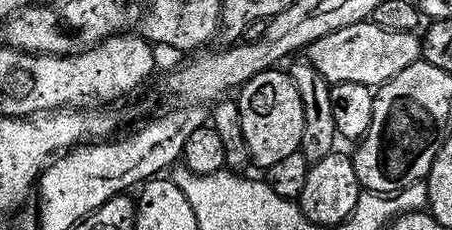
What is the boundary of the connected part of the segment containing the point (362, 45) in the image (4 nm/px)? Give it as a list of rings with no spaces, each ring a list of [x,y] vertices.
[[[357,20],[354,24],[323,36],[307,46],[308,65],[313,67],[329,84],[359,83],[370,88],[380,88],[393,77],[403,72],[423,54],[421,42],[415,35],[407,32],[389,32],[385,41],[378,23],[369,20]]]

